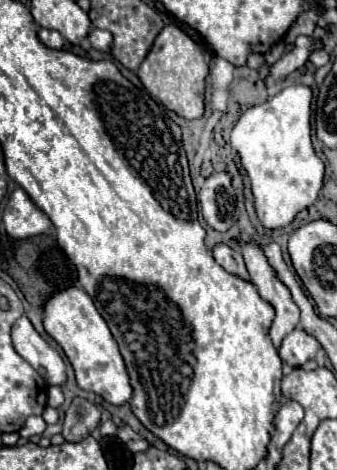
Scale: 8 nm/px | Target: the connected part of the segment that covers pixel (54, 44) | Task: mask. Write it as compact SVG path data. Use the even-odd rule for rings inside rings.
M39 29L39 39L43 41L43 45L51 47L51 49L63 49L65 39L61 37L61 33L53 31L53 29Z

